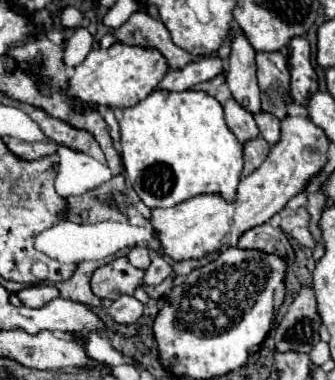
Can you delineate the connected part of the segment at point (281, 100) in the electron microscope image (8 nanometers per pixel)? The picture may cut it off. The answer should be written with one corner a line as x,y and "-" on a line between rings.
282,50
258,52
256,66
262,92
262,110
282,120
286,116
286,100
290,90
290,70
286,54

